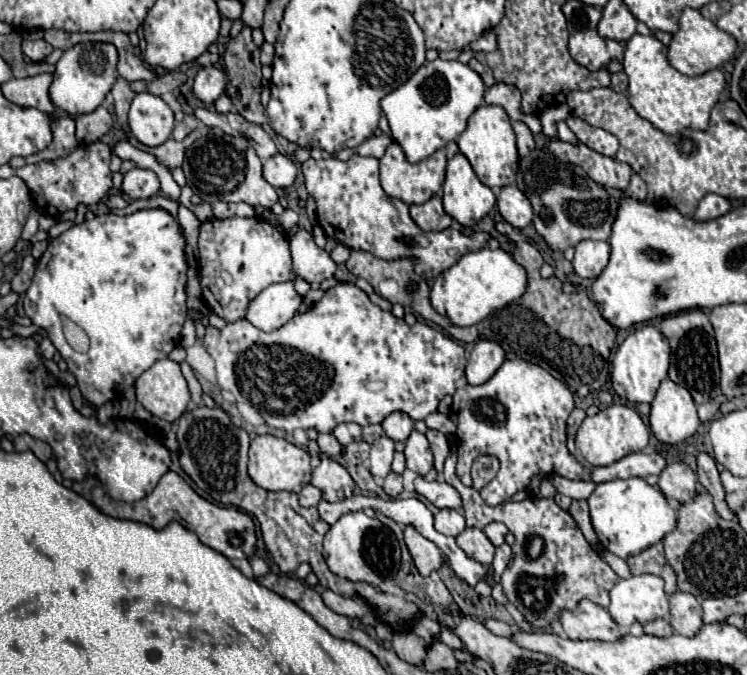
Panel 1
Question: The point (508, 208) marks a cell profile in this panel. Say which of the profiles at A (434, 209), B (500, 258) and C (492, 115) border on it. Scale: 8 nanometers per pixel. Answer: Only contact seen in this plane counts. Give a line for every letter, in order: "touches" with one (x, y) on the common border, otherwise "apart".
A: apart
B: apart
C: touches (506, 184)

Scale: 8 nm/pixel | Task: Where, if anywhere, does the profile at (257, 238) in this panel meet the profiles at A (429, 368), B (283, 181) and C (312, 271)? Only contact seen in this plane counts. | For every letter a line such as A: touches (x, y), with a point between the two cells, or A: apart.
A: touches (236, 320)
B: apart
C: touches (290, 255)

